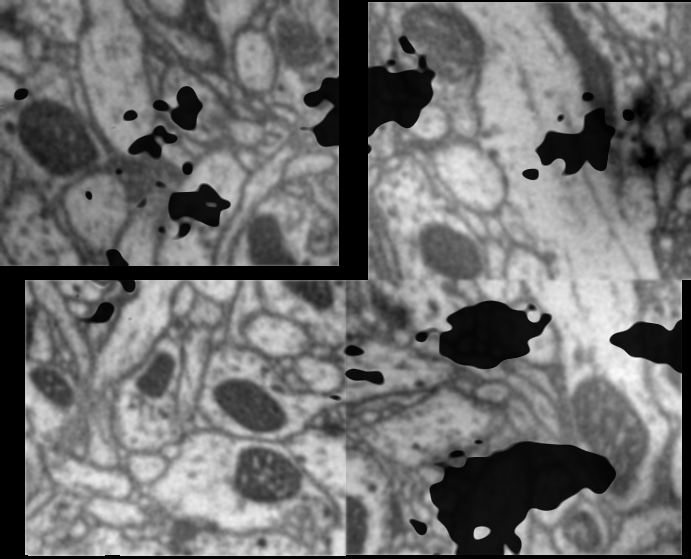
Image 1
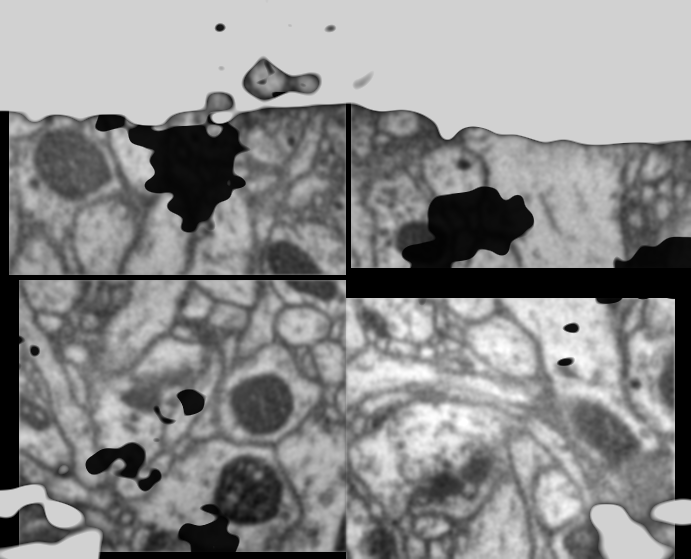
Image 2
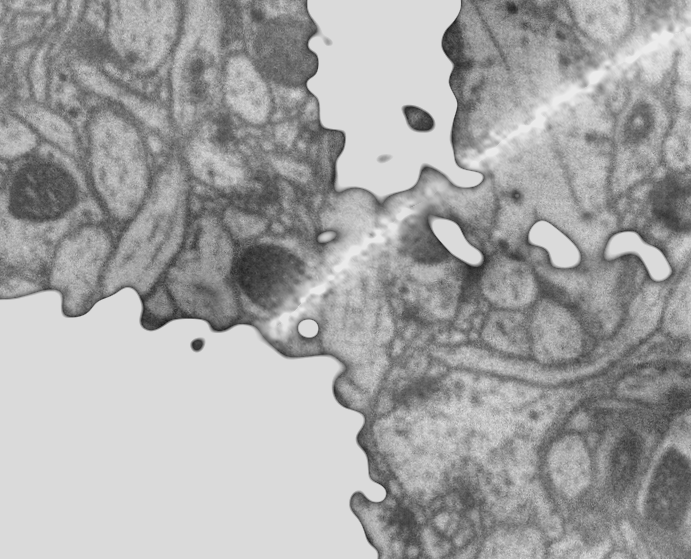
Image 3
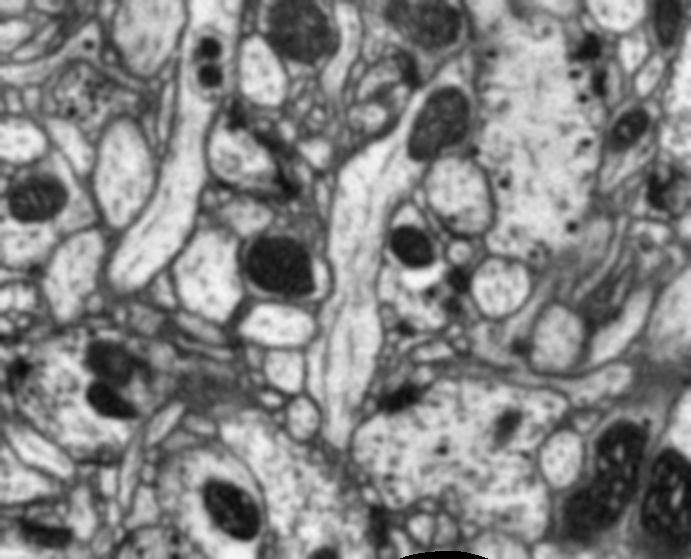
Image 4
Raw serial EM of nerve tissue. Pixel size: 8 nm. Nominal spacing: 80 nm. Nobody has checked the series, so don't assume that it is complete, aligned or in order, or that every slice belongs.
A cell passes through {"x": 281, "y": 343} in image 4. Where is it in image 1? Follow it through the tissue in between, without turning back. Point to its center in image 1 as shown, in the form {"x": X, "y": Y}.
{"x": 270, "y": 337}

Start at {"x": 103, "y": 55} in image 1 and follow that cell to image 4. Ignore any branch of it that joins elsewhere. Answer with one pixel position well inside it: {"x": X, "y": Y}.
{"x": 123, "y": 179}

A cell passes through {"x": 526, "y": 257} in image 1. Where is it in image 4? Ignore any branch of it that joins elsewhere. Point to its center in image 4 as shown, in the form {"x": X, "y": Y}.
{"x": 501, "y": 289}

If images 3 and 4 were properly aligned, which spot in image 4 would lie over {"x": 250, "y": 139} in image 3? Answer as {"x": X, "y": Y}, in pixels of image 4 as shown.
{"x": 263, "y": 119}

